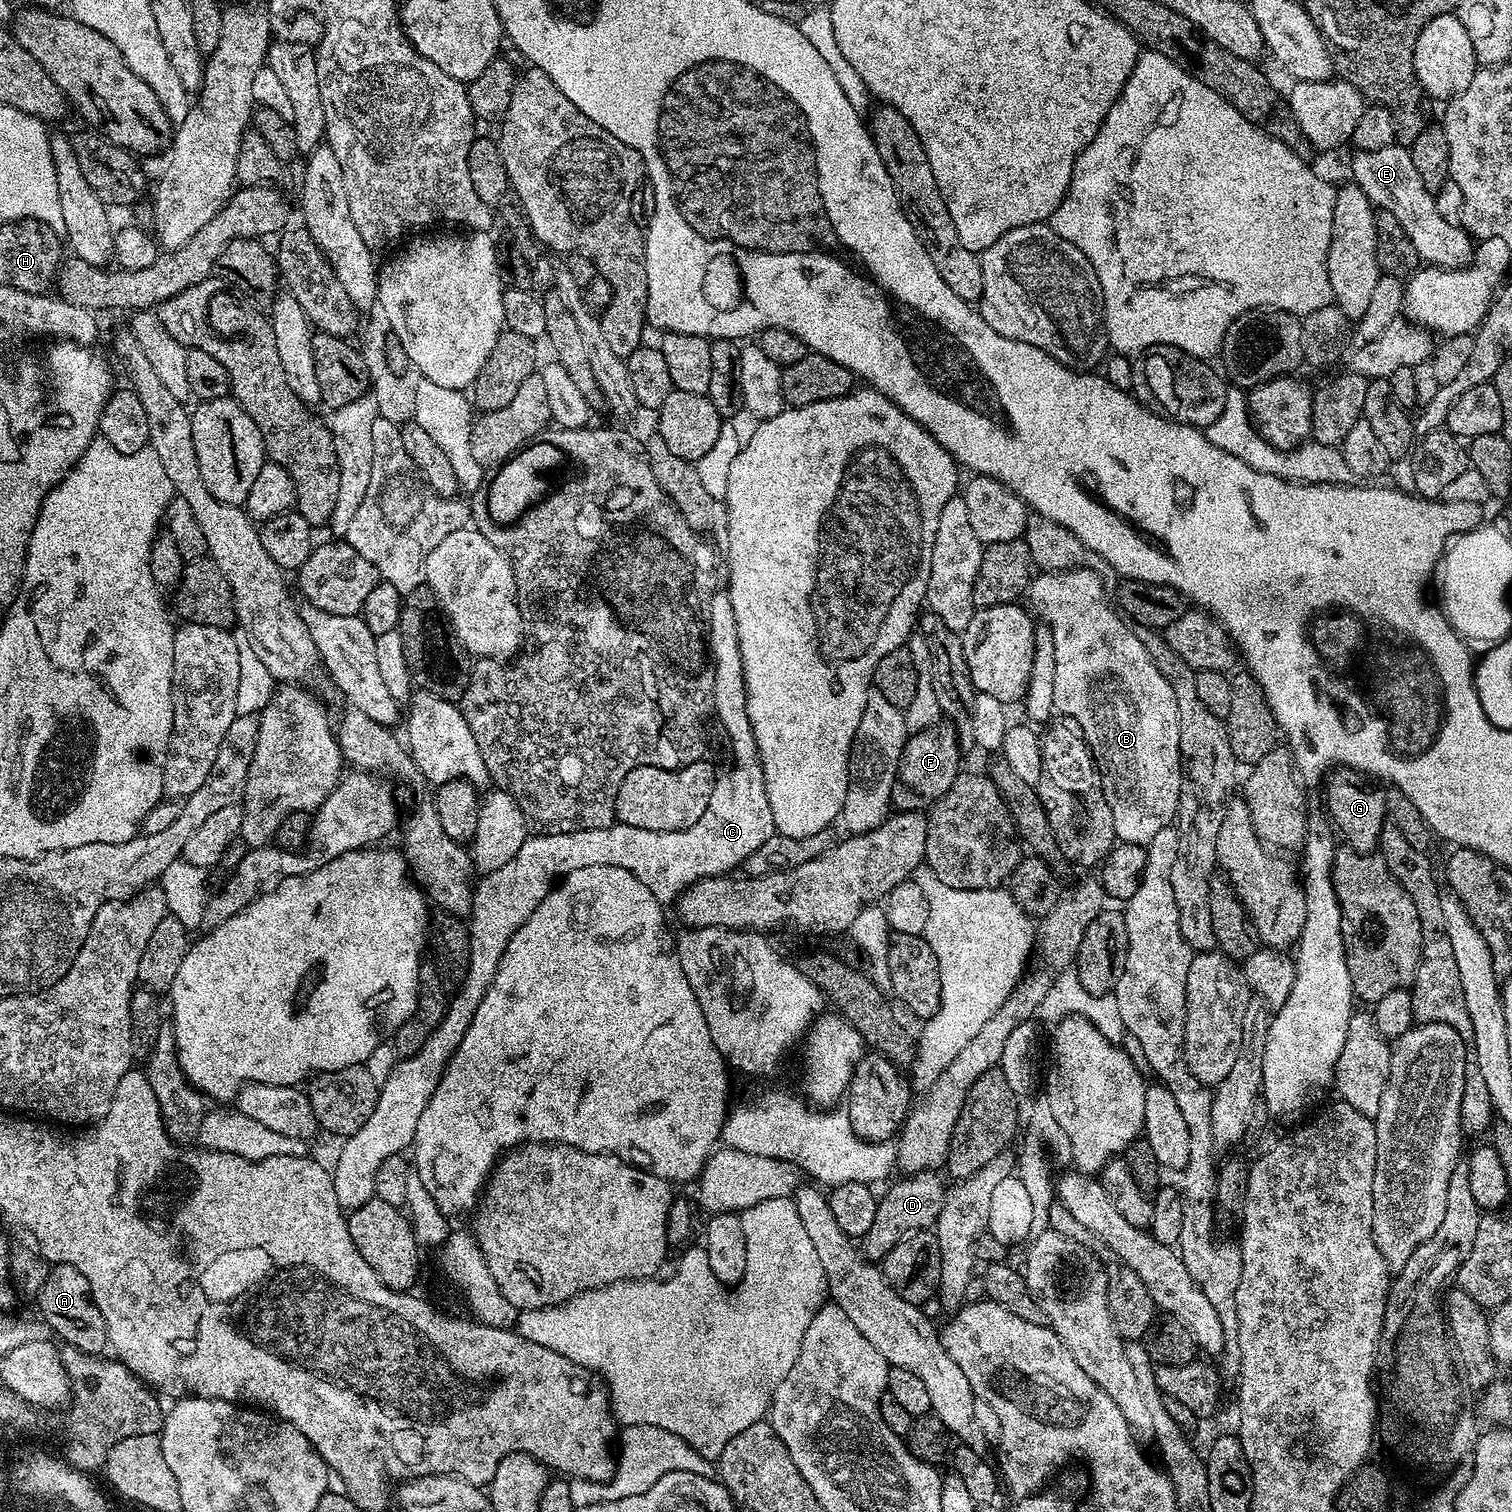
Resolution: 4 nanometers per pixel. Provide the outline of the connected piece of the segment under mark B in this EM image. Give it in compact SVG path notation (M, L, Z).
M1070 568L1066 572L1040 572L1033 579L1027 593L1027 599L1032 599L1031 607L1036 607L1035 615L1042 618L1043 623L1050 628L1054 636L1055 673L1053 702L1055 711L1061 717L1078 722L1082 734L1088 743L1088 749L1092 751L1092 759L1096 762L1096 771L1100 773L1100 781L1104 787L1104 797L1110 806L1110 814L1114 818L1114 830L1117 841L1126 843L1148 845L1158 834L1158 830L1169 827L1176 819L1176 807L1180 801L1180 723L1178 722L1178 698L1174 698L1174 690L1170 690L1170 682L1162 678L1158 666L1146 654L1146 646L1138 642L1136 628L1117 609L1110 599L1110 592L1104 589L1101 573L1092 572L1088 568Z

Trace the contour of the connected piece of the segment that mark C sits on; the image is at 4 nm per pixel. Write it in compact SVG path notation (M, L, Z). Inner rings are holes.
M716 594L712 597L712 605L708 611L708 651L712 654L712 700L711 707L714 716L720 719L728 740L732 743L732 768L728 768L717 775L714 782L714 794L710 794L710 802L706 805L702 818L694 822L686 830L677 832L659 832L658 830L638 830L638 826L626 826L614 822L608 828L598 830L578 830L577 832L563 832L562 834L532 834L522 842L522 850L506 862L506 866L494 870L490 874L480 876L476 881L473 892L476 898L475 924L472 926L472 973L471 979L465 985L465 994L461 1000L456 1000L453 1008L444 1012L442 1022L432 1031L430 1038L414 1055L407 1058L397 1059L390 1076L384 1084L379 1085L380 1093L378 1102L374 1106L374 1114L366 1118L366 1122L353 1136L347 1137L336 1156L336 1165L331 1165L330 1171L334 1182L334 1194L338 1194L338 1202L341 1208L351 1210L362 1206L362 1202L373 1199L376 1195L374 1190L374 1174L378 1174L378 1166L386 1162L386 1158L401 1155L404 1147L411 1145L416 1138L418 1130L418 1118L422 1110L426 1110L426 1104L434 1094L438 1082L443 1078L448 1069L452 1055L458 1050L462 1038L466 1036L466 1030L476 1013L476 1005L480 1002L481 994L486 994L485 987L494 982L494 974L498 970L498 962L502 960L502 954L514 938L514 934L538 910L540 903L548 897L554 885L566 874L574 870L582 870L582 866L622 866L622 870L630 870L654 898L658 898L661 906L671 905L680 899L691 884L705 880L711 876L726 876L735 873L737 869L750 858L752 854L767 839L777 835L774 826L774 814L770 814L770 798L766 798L766 778L762 774L762 762L758 754L758 742L754 742L754 730L750 726L750 714L748 713L748 699L746 698L746 682L742 670L742 654L738 646L738 626L734 622L734 606L730 606L730 598L726 594Z

